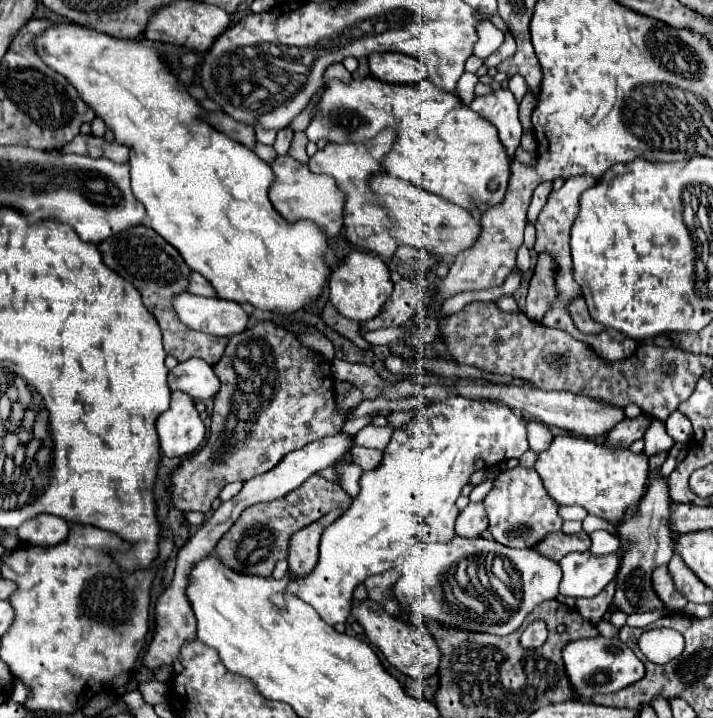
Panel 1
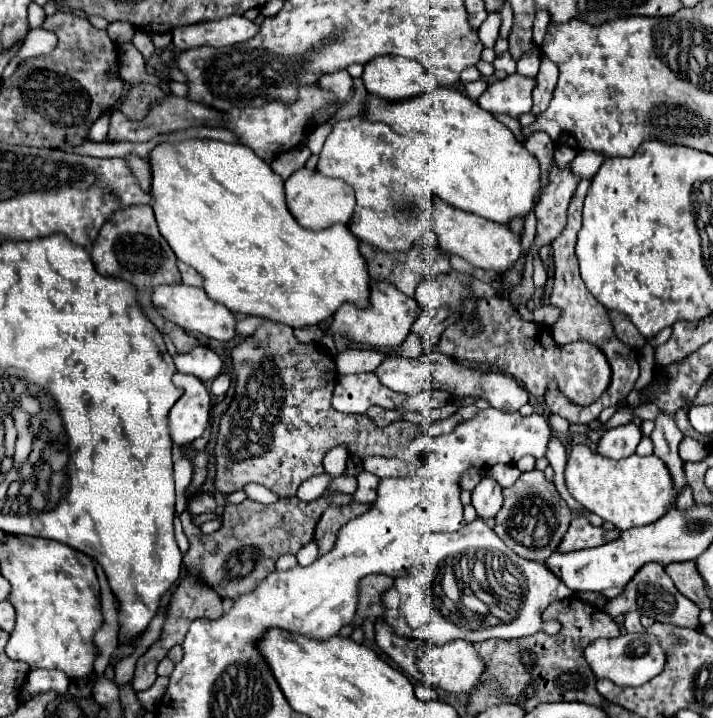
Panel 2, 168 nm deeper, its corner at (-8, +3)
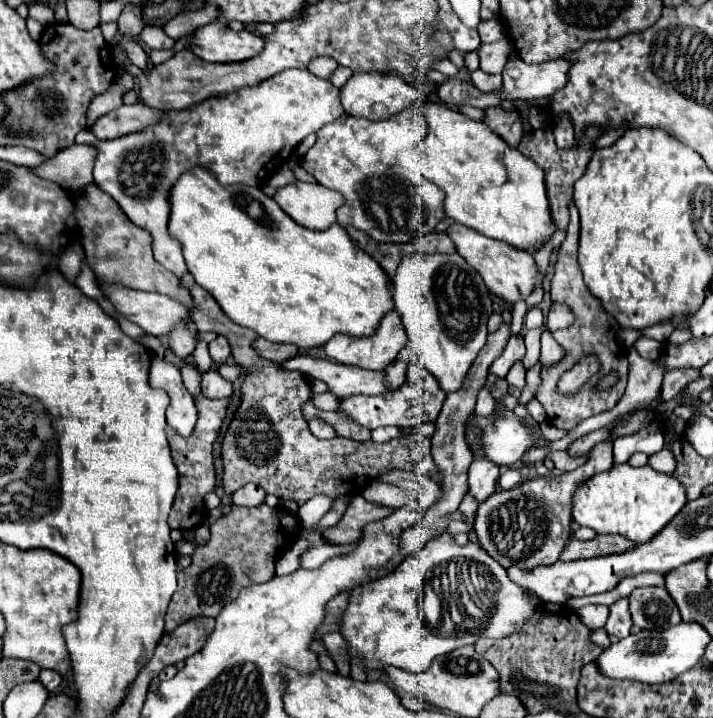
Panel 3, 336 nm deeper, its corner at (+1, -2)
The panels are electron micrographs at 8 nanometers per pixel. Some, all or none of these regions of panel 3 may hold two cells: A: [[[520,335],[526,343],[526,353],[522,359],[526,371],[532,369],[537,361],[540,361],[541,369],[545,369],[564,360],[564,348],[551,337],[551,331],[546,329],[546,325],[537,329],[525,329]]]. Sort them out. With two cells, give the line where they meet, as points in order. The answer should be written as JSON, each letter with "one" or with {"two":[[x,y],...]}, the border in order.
{"A":{"two":[[545,328],[540,335],[539,360]]}}

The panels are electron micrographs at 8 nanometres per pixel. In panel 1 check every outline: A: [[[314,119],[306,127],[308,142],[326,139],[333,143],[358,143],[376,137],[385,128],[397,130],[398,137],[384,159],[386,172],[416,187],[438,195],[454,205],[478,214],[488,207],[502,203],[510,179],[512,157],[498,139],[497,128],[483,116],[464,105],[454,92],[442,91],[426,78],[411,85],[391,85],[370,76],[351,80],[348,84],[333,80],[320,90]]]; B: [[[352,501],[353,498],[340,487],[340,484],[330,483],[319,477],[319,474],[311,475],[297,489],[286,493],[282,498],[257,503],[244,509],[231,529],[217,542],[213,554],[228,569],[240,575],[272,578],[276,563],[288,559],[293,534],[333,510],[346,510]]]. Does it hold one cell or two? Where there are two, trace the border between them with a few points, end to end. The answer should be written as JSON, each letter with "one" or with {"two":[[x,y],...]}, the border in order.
{"A":"one","B":"one"}

